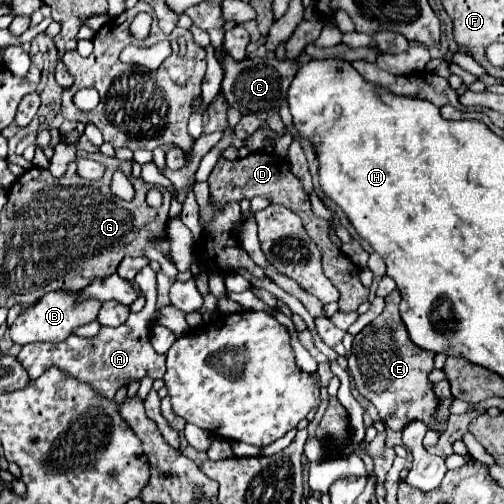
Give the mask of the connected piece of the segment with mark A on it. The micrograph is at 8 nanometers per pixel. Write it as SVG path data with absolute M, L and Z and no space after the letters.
M150 265L142 267L134 277L134 283L146 295L146 305L140 313L130 313L120 327L102 327L100 333L92 339L80 339L70 335L60 343L30 343L24 345L16 355L18 363L26 369L30 379L38 379L44 369L60 367L72 377L90 383L102 397L114 399L116 391L132 381L142 381L144 377L160 379L166 371L164 355L158 355L150 345L150 317L156 311L156 273Z

